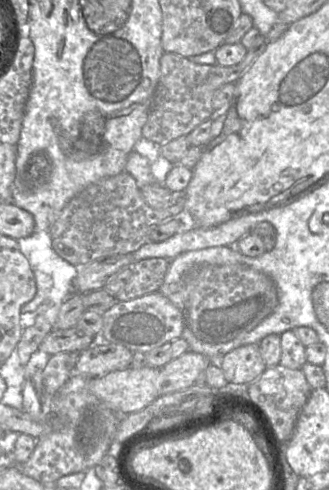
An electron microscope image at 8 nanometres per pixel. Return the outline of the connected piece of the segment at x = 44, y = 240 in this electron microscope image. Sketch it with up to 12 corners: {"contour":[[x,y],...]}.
{"contour":[[49,231],[17,239],[33,270],[53,279],[48,298],[20,315],[23,330],[73,292],[78,268],[52,247]]}

